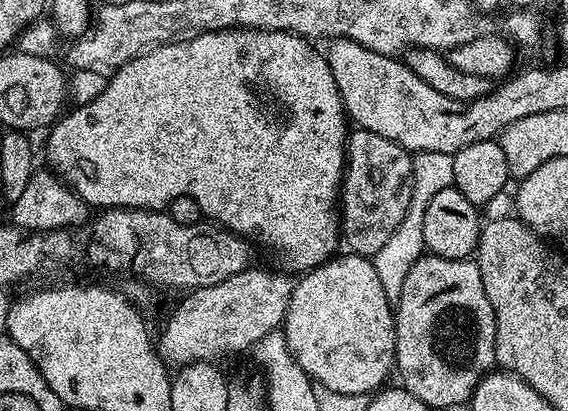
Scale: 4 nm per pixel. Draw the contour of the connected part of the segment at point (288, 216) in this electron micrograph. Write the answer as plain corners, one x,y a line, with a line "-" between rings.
217,29
214,33
199,33
188,39
154,45
126,65
120,65
108,78
103,95
98,95
86,105
70,108
53,122
47,133
49,138
45,141
48,168
77,193
86,206
101,205
97,207
102,210
120,207
161,211
169,206
171,199
179,195
191,195
208,220
231,230
250,243
258,241
263,248
274,249
277,261
282,265
278,266
282,270
304,275
311,269
318,269
338,252
339,213
335,206
339,201
341,179
345,171
347,114
326,54
313,45
316,44
296,33
284,33
278,29

